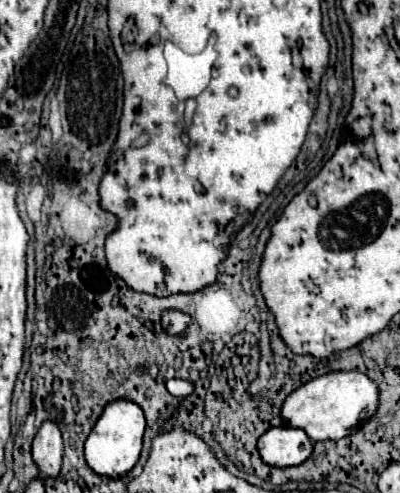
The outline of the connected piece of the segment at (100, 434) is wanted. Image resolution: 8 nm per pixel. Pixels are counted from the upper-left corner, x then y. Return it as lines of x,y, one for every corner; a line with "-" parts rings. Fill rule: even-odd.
117,399
105,405
99,421
85,441
85,459
87,465
107,477
121,477
129,473
139,461
139,453
143,447
143,431
145,431
145,415
143,409
127,399

